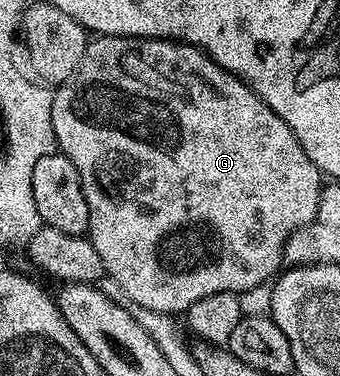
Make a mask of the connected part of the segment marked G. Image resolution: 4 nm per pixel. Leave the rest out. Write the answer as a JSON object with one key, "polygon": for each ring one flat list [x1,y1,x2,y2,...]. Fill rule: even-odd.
{"polygon":[[95,36,87,44,84,59,78,64,74,76,67,84,57,86,53,95,54,140,60,152,78,168,90,212,88,236,92,247,96,247,96,255,100,255,105,276,118,284,119,291,127,297,125,300,131,306,139,305,146,313,182,315,192,307,192,303,196,303,196,299,204,299,204,295,242,294,265,286,283,268,286,241,293,232,316,217,322,204,324,174,318,170,316,163,312,163,312,159,308,159,308,155,304,155,304,147,300,147,288,123,284,123,284,119,280,119,280,115,276,115,276,111,272,111,272,107,268,107,268,103,258,98,242,80,232,76,227,69,221,69,195,45,164,41,157,37]]}

